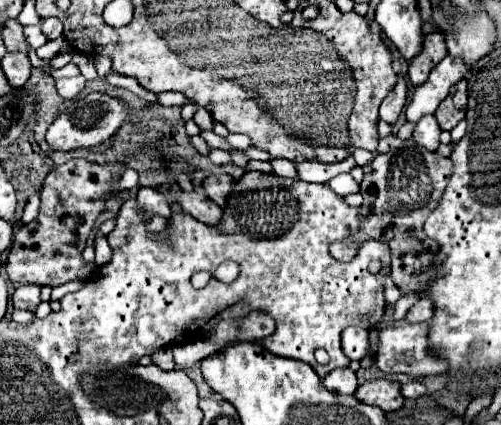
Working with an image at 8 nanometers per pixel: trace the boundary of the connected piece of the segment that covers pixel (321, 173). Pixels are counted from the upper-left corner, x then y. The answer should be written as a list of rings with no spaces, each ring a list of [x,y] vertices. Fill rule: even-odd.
[[[346,157],[340,163],[320,163],[320,161],[300,161],[296,163],[296,171],[298,177],[302,181],[310,181],[310,183],[328,183],[332,177],[340,175],[340,173],[350,173],[356,167],[354,157]]]

